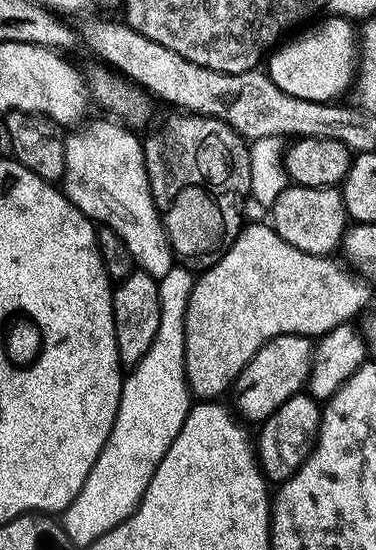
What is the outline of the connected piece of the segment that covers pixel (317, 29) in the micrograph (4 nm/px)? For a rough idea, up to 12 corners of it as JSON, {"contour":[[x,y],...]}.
{"contour":[[324,18],[266,59],[278,89],[339,100],[358,71],[357,28]]}

